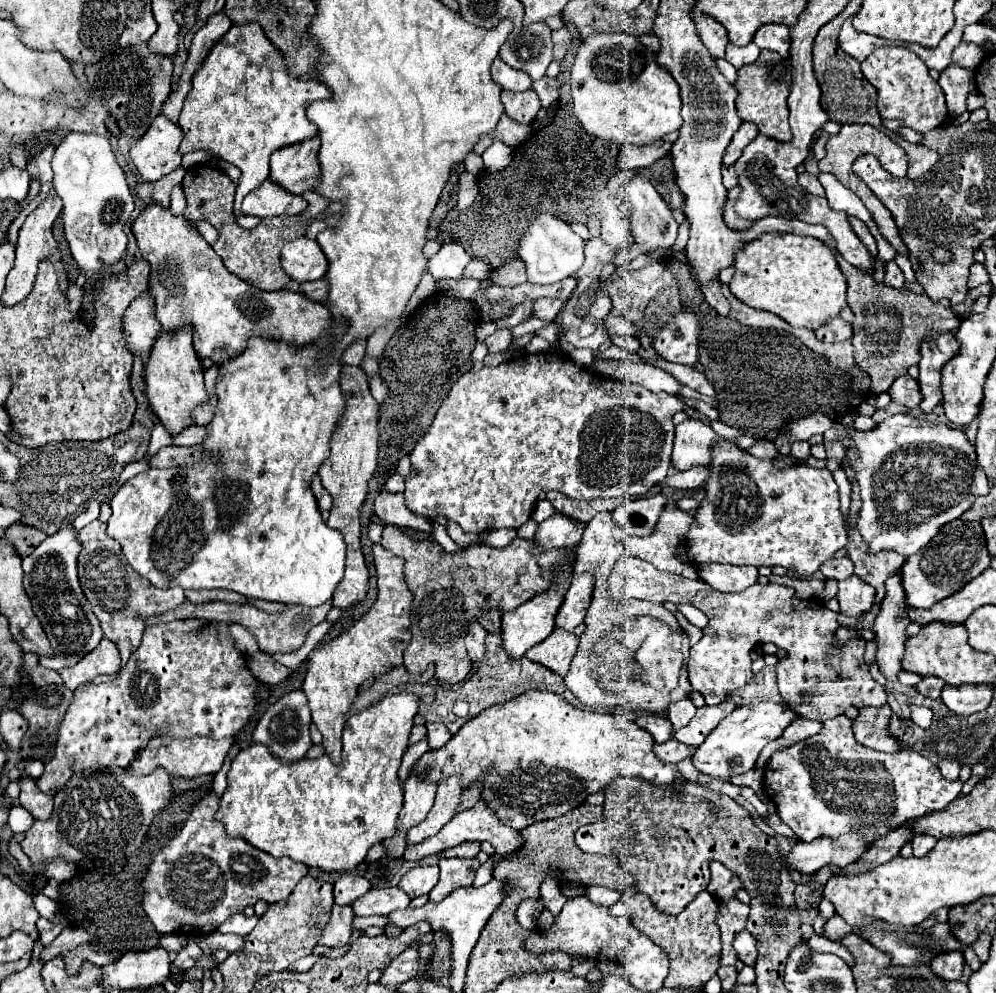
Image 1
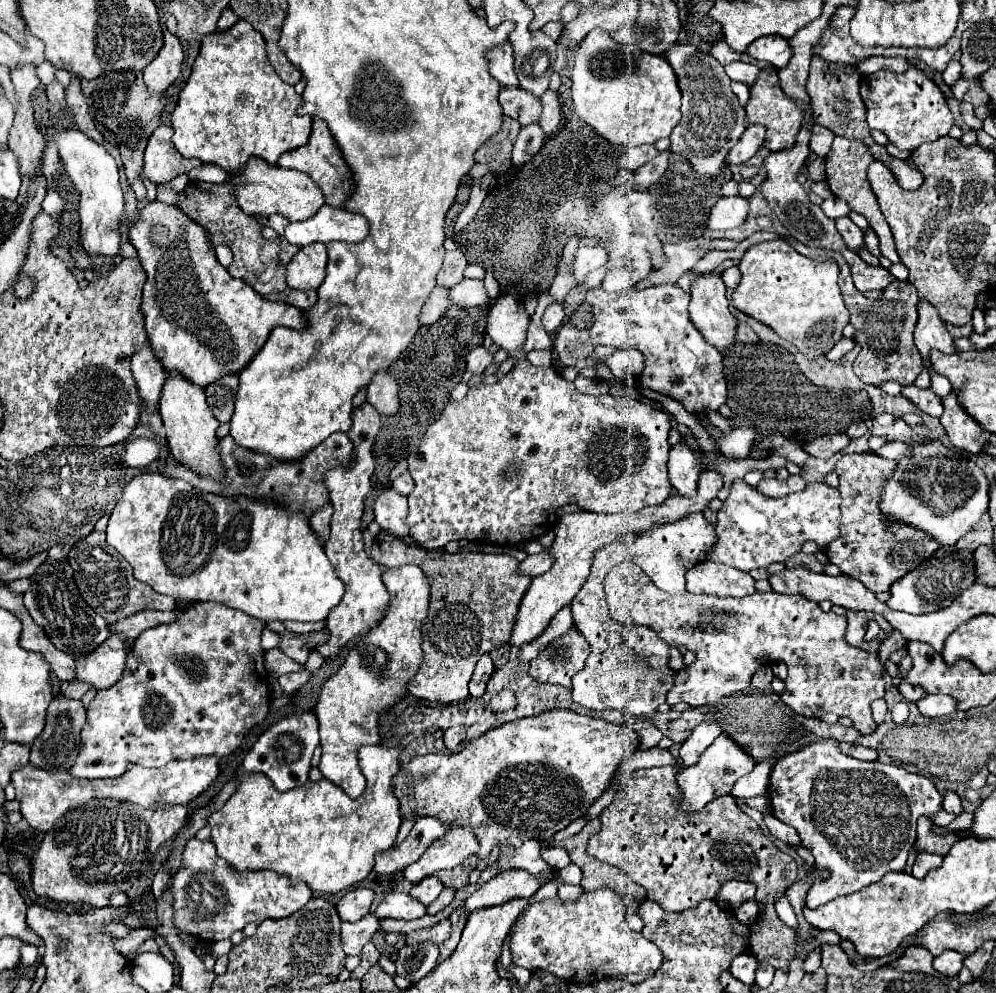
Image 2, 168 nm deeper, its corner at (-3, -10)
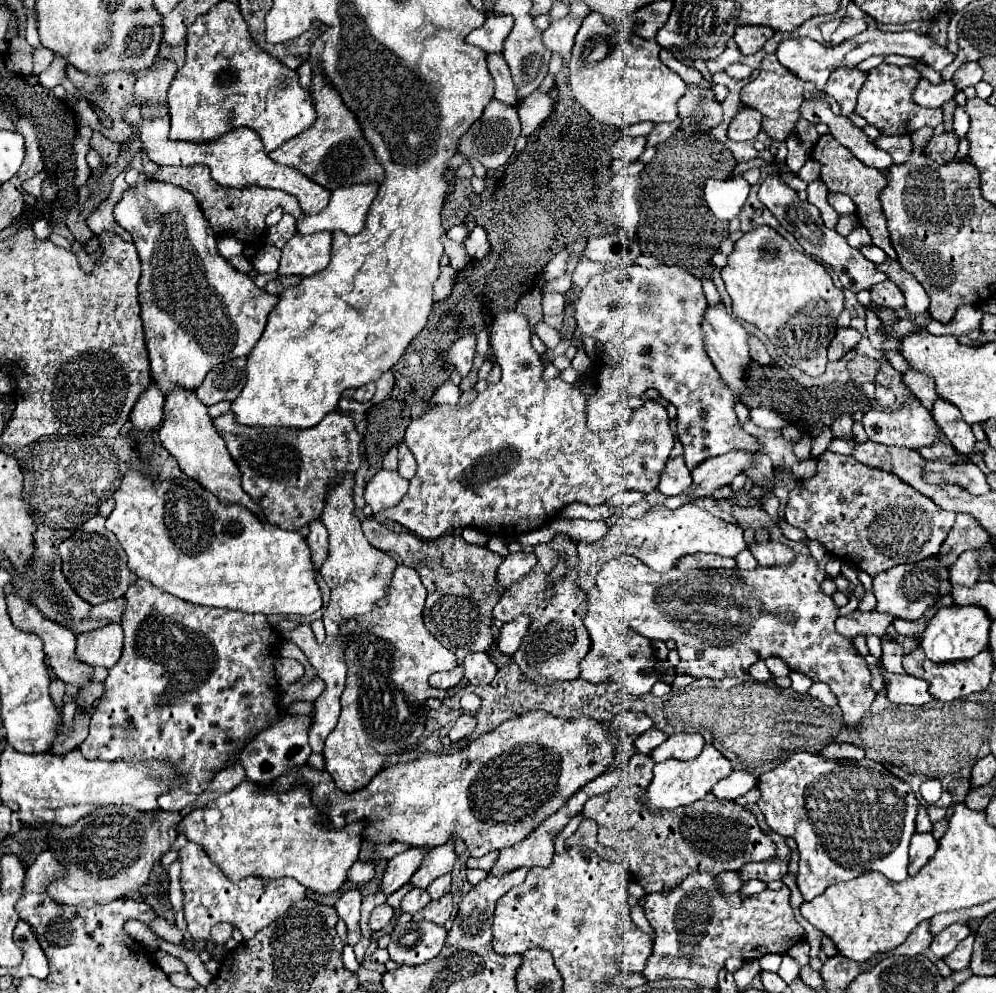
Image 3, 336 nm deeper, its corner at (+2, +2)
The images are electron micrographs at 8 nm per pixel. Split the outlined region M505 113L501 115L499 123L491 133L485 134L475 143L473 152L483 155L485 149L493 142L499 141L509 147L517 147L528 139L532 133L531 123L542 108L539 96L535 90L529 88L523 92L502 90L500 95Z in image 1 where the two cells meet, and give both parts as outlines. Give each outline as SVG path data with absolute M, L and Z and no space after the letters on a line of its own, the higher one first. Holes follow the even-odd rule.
M529 88L523 92L502 90L500 95L505 113L516 122L529 124L536 120L535 116L542 108L539 96L535 90Z
M504 113L501 115L495 130L482 136L479 142L475 143L472 151L475 154L483 155L485 149L495 141L503 142L503 144L507 144L512 148L517 147L517 145L521 145L528 139L532 131L531 125L516 122L507 113Z

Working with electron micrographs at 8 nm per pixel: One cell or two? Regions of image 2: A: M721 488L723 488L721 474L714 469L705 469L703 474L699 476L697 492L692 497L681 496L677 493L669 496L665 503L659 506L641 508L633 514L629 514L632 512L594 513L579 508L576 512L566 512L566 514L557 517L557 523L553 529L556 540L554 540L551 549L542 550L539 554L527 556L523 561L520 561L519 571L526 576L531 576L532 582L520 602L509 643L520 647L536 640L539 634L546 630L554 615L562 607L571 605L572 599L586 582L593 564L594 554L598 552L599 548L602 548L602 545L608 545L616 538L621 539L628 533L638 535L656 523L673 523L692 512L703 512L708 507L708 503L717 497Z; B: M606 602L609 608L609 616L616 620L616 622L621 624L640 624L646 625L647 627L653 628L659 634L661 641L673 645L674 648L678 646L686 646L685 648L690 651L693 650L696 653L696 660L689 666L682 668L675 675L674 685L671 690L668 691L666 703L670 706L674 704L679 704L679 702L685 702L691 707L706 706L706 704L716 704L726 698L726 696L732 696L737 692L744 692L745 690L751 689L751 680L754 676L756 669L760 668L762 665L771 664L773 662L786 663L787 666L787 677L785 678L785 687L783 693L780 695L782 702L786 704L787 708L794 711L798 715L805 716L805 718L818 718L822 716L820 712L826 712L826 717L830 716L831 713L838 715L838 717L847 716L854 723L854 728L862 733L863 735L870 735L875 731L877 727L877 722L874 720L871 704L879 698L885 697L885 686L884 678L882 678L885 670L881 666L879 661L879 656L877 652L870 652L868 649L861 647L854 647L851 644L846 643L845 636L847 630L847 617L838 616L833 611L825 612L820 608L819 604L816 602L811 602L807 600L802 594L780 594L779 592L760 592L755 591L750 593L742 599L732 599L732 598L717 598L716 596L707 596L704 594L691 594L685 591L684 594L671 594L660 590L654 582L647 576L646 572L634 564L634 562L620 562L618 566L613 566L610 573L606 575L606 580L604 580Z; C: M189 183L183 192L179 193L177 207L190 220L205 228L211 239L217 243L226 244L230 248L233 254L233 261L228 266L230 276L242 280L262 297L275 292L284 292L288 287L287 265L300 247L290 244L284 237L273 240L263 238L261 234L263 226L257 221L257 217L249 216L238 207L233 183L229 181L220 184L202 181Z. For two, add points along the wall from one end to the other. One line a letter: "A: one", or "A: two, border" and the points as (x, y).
A: two, border (551, 548), (554, 558), (551, 566), (544, 573), (532, 577)
B: one
C: one

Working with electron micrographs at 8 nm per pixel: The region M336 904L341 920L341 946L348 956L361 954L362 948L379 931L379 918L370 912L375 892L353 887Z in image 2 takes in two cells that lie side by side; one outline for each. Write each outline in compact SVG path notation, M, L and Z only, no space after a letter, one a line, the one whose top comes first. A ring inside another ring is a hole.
M353 887L336 904L341 921L357 922L370 912L375 892L366 887Z
M368 913L357 922L341 921L341 946L348 956L361 954L362 948L379 931L379 918Z

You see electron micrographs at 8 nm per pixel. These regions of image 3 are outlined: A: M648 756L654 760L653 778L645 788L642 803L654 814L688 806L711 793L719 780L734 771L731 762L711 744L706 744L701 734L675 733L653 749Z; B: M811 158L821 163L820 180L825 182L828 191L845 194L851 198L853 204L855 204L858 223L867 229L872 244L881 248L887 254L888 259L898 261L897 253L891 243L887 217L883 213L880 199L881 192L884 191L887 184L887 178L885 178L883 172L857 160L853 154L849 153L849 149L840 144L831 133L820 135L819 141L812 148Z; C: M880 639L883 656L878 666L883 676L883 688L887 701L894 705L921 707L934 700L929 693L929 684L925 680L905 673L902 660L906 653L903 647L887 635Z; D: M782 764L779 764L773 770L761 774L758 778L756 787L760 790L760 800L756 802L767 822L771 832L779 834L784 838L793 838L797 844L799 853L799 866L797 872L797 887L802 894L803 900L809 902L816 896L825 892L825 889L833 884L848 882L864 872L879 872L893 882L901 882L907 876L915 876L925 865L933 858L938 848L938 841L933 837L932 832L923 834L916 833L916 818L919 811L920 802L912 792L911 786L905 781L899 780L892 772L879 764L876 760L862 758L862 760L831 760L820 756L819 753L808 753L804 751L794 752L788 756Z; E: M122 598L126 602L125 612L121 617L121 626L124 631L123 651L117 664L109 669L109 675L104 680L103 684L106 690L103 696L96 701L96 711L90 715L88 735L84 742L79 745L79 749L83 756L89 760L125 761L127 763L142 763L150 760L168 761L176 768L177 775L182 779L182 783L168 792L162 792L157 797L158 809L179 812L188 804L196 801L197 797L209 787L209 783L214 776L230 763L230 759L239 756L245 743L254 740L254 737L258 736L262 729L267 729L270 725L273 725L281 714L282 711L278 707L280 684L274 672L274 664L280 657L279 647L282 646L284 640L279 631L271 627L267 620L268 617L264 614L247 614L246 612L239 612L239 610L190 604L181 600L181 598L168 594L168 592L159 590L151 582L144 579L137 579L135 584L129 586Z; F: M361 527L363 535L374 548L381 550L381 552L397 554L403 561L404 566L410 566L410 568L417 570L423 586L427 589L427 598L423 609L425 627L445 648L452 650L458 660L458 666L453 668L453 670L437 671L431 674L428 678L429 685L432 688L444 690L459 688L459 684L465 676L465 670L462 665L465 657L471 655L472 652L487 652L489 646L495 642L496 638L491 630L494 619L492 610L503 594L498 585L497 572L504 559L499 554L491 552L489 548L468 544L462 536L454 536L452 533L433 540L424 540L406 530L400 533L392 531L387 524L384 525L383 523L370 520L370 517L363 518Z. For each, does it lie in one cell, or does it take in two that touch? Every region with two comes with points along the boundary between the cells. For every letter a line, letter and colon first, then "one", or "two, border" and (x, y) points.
A: two, border (705, 743), (700, 753), (692, 759), (669, 758), (656, 763)
B: one
C: two, border (881, 660), (882, 665), (886, 669), (904, 673)
D: two, border (916, 833), (909, 841), (907, 850), (908, 861), (906, 869), (908, 875)
E: one
F: one

